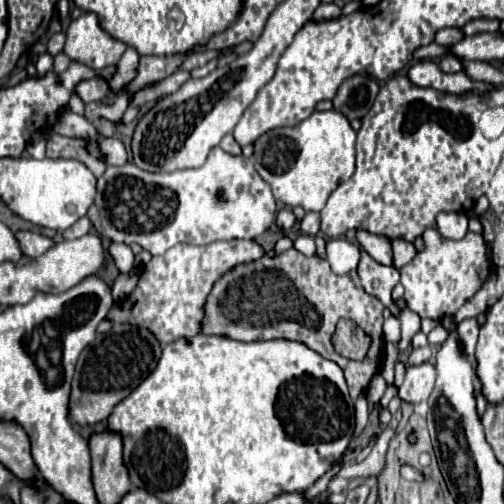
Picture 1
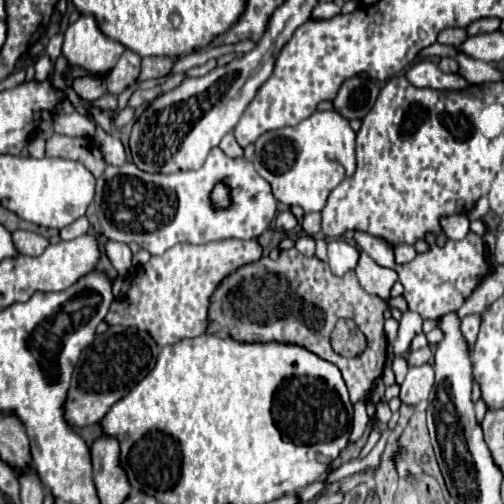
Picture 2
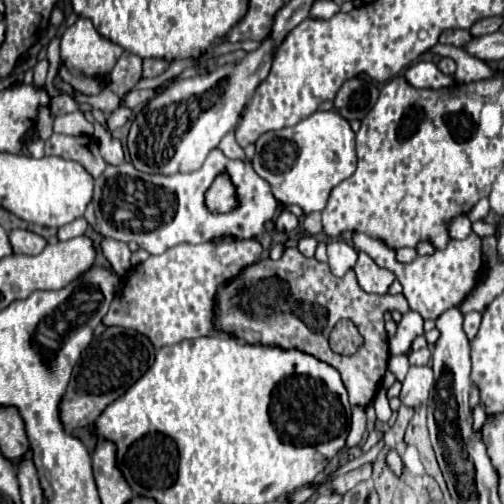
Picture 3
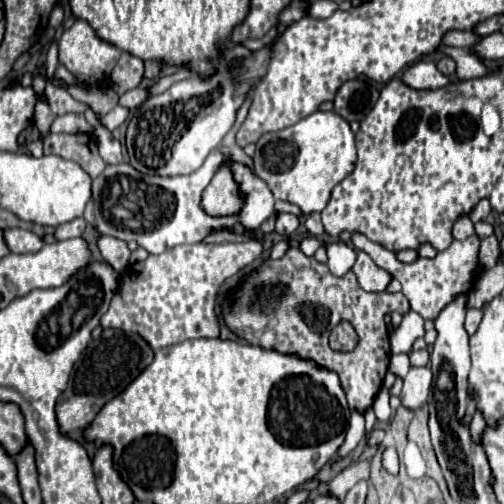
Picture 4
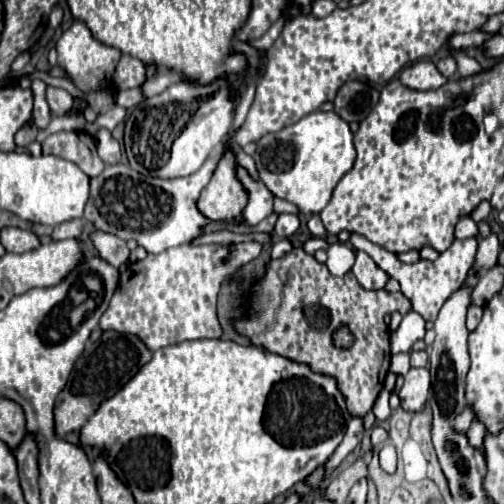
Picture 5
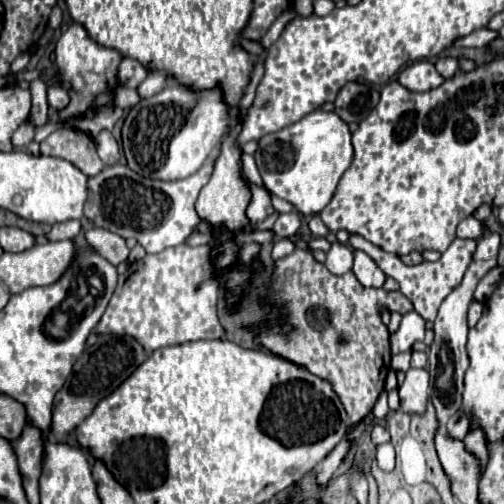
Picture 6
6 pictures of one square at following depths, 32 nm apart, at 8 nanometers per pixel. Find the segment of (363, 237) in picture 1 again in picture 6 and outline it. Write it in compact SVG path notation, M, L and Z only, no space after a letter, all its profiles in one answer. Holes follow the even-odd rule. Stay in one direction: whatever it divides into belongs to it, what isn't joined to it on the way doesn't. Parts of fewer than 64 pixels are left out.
M352 234L350 240L352 248L356 250L362 250L366 252L378 266L380 270L386 274L386 276L392 276L394 280L398 280L400 284L400 292L414 304L414 310L424 318L424 320L434 320L436 314L438 314L438 308L440 304L444 302L444 298L456 288L460 286L460 280L464 278L464 272L468 270L468 264L472 262L472 256L476 252L476 240L462 240L462 238L456 238L450 248L440 256L440 260L436 262L420 262L416 266L406 266L396 254L390 254L390 252L384 252L382 248L374 246L372 242L368 242L366 238L358 236L358 234Z

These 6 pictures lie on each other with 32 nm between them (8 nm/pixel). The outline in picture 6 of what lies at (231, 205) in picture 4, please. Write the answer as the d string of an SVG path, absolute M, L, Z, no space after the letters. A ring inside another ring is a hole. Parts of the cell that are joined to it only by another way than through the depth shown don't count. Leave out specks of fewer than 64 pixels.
M240 124L232 126L230 132L226 134L226 138L222 140L222 150L220 150L220 156L216 160L212 178L200 190L200 196L196 202L196 212L200 214L200 218L204 218L210 224L222 224L222 228L226 228L226 230L238 230L244 224L248 224L248 218L244 212L246 212L246 206L250 202L250 190L248 190L244 178L240 178L240 170L242 170L240 148L236 146L238 132L240 132Z

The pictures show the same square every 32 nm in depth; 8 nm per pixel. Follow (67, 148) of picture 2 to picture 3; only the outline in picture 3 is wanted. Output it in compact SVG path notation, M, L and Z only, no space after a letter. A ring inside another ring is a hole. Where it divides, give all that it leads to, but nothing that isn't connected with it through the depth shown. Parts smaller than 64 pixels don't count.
M52 134L46 140L46 156L60 156L68 160L80 162L94 178L98 178L106 162L98 152L98 146L94 144L94 138L90 136L66 136L66 134Z

